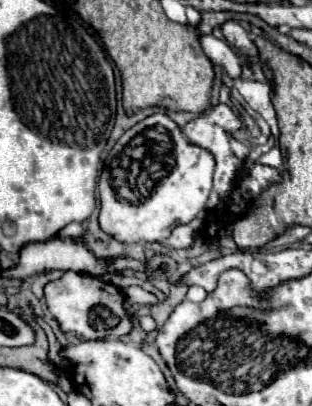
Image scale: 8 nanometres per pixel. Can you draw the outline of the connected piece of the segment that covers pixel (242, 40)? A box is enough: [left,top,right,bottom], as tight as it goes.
[221,21,257,59]

